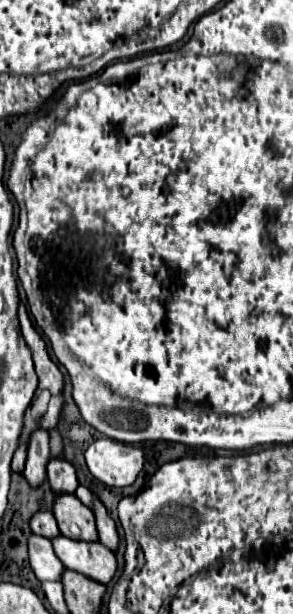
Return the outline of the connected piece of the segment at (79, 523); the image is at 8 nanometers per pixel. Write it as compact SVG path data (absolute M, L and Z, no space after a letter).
M57 495L53 505L53 515L57 519L59 531L65 537L81 541L97 541L95 517L89 507L85 507L75 495Z

